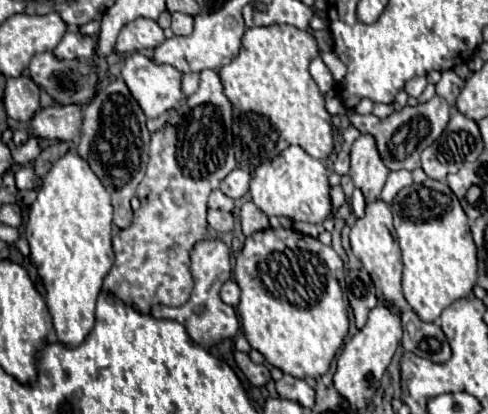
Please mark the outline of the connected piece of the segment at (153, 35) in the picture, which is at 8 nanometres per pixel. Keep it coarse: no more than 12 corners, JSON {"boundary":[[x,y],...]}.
{"boundary":[[137,17],[121,29],[115,51],[155,49],[163,41],[157,21]]}

